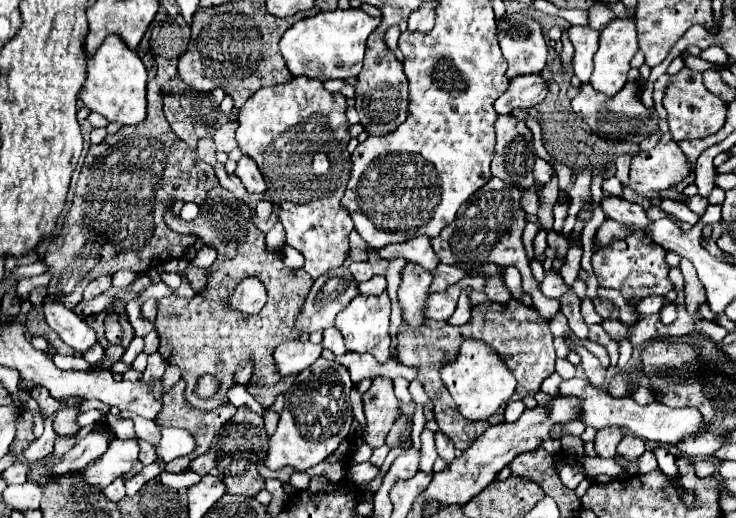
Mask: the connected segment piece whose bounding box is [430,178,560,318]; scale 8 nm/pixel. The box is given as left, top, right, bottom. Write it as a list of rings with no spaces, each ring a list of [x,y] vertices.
[[[492,178],[488,184],[484,184],[484,188],[480,188],[480,192],[474,192],[464,202],[464,208],[460,208],[456,220],[448,224],[436,238],[432,238],[430,244],[438,254],[440,262],[454,264],[470,276],[472,276],[472,268],[478,268],[482,264],[498,264],[502,268],[516,266],[522,274],[524,292],[530,294],[534,300],[534,308],[540,312],[540,316],[552,318],[560,310],[560,302],[546,298],[540,292],[540,286],[530,272],[530,260],[526,258],[524,244],[522,244],[526,214],[520,208],[520,196],[522,196],[520,188],[512,188],[498,178]]]

